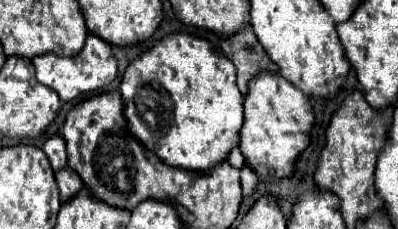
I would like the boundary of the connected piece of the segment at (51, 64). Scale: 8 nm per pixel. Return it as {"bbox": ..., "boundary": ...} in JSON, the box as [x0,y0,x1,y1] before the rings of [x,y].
{"bbox":[32,35,116,101],"boundary":[[[88,35],[86,37],[86,45],[82,47],[82,51],[74,57],[56,57],[56,53],[44,53],[44,55],[38,55],[32,59],[34,67],[36,67],[36,79],[42,83],[42,85],[48,85],[52,87],[62,101],[70,101],[82,93],[88,93],[88,91],[96,91],[96,89],[102,89],[104,85],[108,85],[110,81],[114,81],[116,77],[116,59],[112,55],[112,47],[100,39],[98,35]]]}

